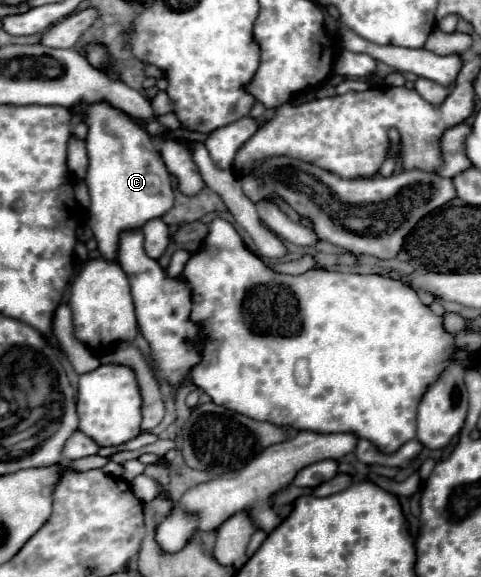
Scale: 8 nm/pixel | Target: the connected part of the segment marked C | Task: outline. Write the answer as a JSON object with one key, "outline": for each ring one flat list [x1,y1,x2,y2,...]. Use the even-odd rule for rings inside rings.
{"outline":[[78,102,74,108,70,108,72,114,82,114,84,124,88,126,86,134,86,150,88,150,88,174,86,184,90,192,90,208,88,208,88,226,94,232,94,238,98,240,98,250,106,260,116,260,116,248,118,248,118,234,128,228,140,228,144,222,152,218,160,218,166,214,174,204,174,192,170,184,170,174,162,162,162,156,152,144,152,138,148,132,134,122,128,114,122,114,122,110,114,110,108,102]]}

